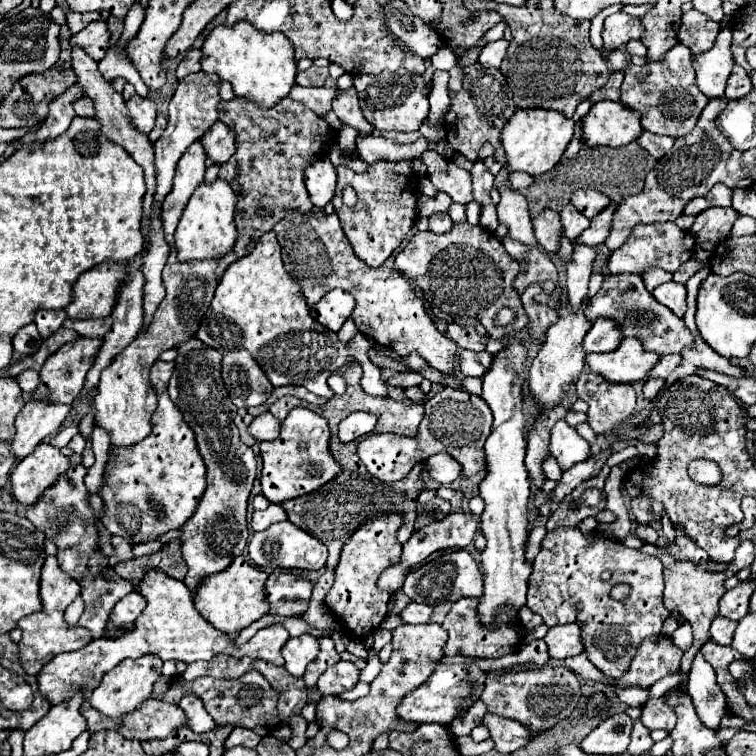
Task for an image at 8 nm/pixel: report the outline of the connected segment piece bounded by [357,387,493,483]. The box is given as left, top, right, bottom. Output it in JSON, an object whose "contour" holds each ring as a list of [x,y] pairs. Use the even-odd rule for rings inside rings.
{"contour":[[[443,387],[439,393],[429,397],[423,403],[423,407],[425,417],[415,437],[403,437],[395,433],[373,433],[359,441],[357,455],[365,463],[367,471],[385,483],[391,483],[403,479],[413,469],[413,465],[443,451],[449,453],[463,467],[461,477],[471,477],[479,473],[483,469],[483,457],[485,457],[483,443],[491,433],[493,423],[489,405],[479,395],[469,395],[467,391]]]}

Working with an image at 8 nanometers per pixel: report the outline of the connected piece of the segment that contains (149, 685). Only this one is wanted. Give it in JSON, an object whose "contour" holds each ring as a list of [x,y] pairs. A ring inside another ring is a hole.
{"contour":[[[147,655],[147,657],[139,657],[139,659],[127,659],[103,675],[99,687],[95,687],[91,691],[89,703],[97,711],[101,711],[103,715],[107,715],[111,719],[121,719],[123,715],[129,715],[139,705],[143,705],[147,699],[151,699],[153,685],[161,677],[161,667],[163,667],[163,661],[155,655]]]}

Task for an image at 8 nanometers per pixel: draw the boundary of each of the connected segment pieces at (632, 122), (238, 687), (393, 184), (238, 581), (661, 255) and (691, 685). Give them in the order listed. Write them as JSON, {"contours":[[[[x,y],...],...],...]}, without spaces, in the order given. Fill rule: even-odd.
{"contours":[[[[599,101],[583,119],[583,139],[587,145],[621,147],[643,133],[639,113],[619,101]]],[[[247,671],[247,675],[241,675],[239,679],[195,679],[195,681],[173,681],[169,685],[169,691],[159,697],[167,703],[177,703],[185,693],[195,693],[203,705],[205,711],[213,717],[213,721],[221,725],[235,725],[235,727],[247,727],[255,731],[257,735],[269,735],[277,725],[277,691],[267,683],[267,679],[259,671]]],[[[377,161],[369,165],[365,173],[355,173],[347,167],[337,167],[337,191],[333,197],[333,205],[355,255],[361,261],[365,261],[369,267],[383,265],[385,259],[399,247],[405,233],[415,223],[417,181],[419,177],[411,171],[409,161],[401,161],[401,163]],[[345,185],[351,185],[359,195],[355,207],[345,207],[345,203],[341,201],[341,193]]],[[[239,555],[239,557],[233,559],[233,563],[227,569],[203,579],[203,583],[199,585],[199,591],[193,597],[195,599],[195,609],[215,629],[219,629],[227,635],[241,633],[253,621],[257,621],[257,619],[261,619],[263,615],[269,613],[269,603],[267,603],[267,595],[265,595],[267,577],[269,577],[269,573],[265,569],[249,565],[245,561],[245,557]]],[[[653,223],[653,225],[637,225],[631,235],[627,237],[625,245],[615,249],[607,261],[607,273],[609,275],[623,275],[623,273],[635,273],[643,275],[649,267],[659,267],[669,273],[675,273],[685,261],[691,259],[695,247],[695,239],[691,233],[681,231],[675,223]]],[[[701,651],[693,659],[686,690],[692,698],[695,711],[703,725],[717,730],[722,717],[727,713],[726,697],[717,687],[715,671],[703,659]]]]}

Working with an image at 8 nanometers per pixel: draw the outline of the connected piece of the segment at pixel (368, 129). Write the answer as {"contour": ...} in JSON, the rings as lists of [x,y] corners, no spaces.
{"contour":[[[353,87],[339,93],[339,97],[333,101],[333,111],[343,123],[351,125],[353,129],[357,129],[363,135],[371,135],[375,131],[375,127],[365,121],[359,109],[359,103],[357,103],[357,91]]]}

